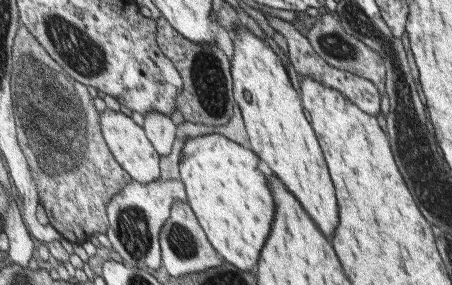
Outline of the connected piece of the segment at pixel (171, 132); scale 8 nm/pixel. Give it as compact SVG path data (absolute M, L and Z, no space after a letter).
M151 111L150 114L144 115L143 128L147 131L147 136L162 156L172 153L177 140L178 127L169 115L159 111Z

